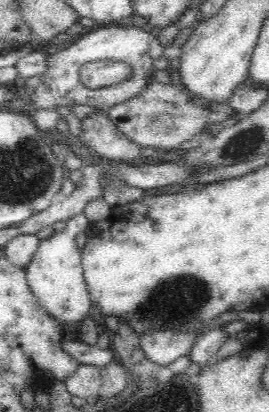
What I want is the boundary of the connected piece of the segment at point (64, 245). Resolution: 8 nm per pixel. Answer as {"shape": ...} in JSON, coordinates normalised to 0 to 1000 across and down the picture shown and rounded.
{"shape":[[[312,517],[279,519],[249,539],[234,558],[219,558],[145,583],[138,609],[115,621],[115,636],[86,650],[108,699],[160,748],[223,786],[279,786],[309,779],[323,757],[338,752],[338,731],[323,711],[323,692],[309,677],[309,648],[286,585],[286,570],[323,561],[331,536]]]}

